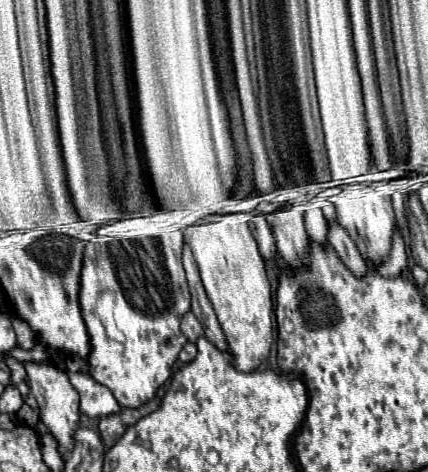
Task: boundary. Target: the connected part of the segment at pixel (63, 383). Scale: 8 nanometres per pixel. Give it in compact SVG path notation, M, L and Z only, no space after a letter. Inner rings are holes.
M24 362L24 368L26 368L26 382L30 386L30 392L38 400L40 418L48 426L50 434L58 440L60 454L66 456L70 452L70 444L74 444L74 440L70 440L70 436L74 434L74 428L78 426L78 420L80 420L78 392L70 384L68 374L60 368L56 368L54 364L50 364L50 362Z

